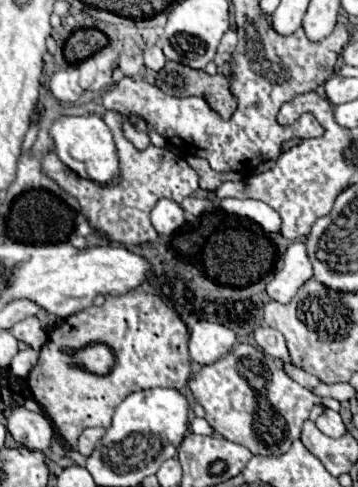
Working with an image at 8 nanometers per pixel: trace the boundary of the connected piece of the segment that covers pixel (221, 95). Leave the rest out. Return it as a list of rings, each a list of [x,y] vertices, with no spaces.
[[[167,62],[157,74],[155,86],[169,96],[199,96],[207,100],[211,110],[215,110],[223,120],[229,120],[237,108],[237,100],[229,90],[229,80],[221,74],[209,76],[203,70],[193,70],[177,62]]]

